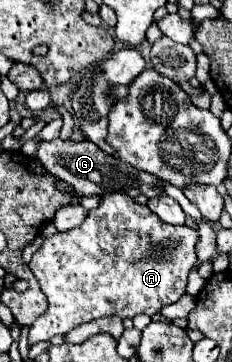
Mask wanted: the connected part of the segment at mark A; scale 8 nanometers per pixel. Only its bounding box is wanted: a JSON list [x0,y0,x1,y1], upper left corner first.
[28,192,200,344]

